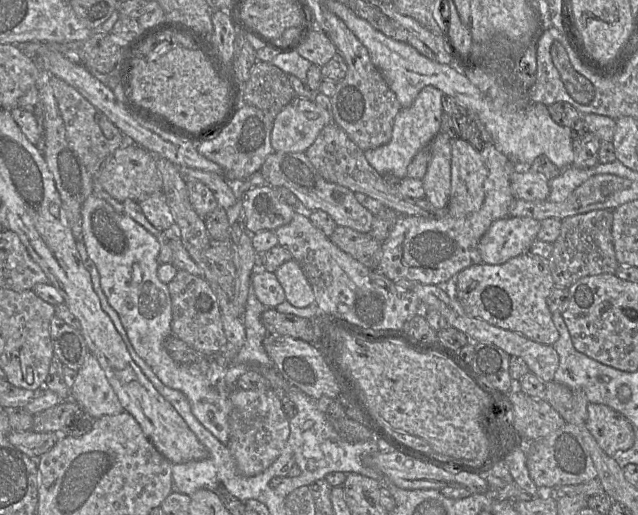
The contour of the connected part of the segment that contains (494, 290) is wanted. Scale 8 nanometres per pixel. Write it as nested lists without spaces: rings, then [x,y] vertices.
[[[524,253],[500,265],[472,265],[456,275],[455,285],[456,298],[469,315],[540,344],[552,346],[559,339],[547,304],[555,287],[548,259]]]

